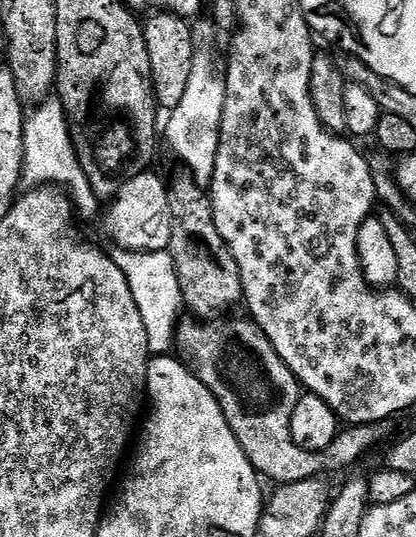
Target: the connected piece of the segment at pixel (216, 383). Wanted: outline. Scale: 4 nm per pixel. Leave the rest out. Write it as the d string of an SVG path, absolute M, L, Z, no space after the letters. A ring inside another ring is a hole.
M188 316L176 327L174 354L189 370L210 388L214 400L222 408L222 416L226 416L226 424L234 432L242 452L250 460L250 464L256 469L261 479L272 481L272 484L285 482L294 484L298 480L310 480L327 475L327 470L344 470L352 466L371 446L376 446L384 438L384 426L369 424L367 426L353 426L344 428L336 435L336 440L330 444L330 448L321 450L320 453L306 452L294 444L290 436L290 416L294 412L294 404L298 404L302 387L294 372L286 368L282 356L274 352L274 346L270 340L257 328L256 323L247 317L236 318L233 322L220 322L224 320L197 320Z

